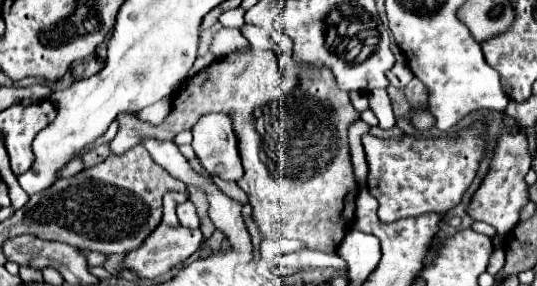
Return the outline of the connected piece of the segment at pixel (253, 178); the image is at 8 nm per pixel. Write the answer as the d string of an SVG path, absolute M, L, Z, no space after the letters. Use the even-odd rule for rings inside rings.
M253 49L251 53L233 53L217 59L209 69L189 79L173 101L173 109L163 125L153 127L137 119L137 115L121 115L121 127L111 141L111 153L125 153L145 139L173 141L177 133L193 129L197 119L207 113L225 113L233 121L233 129L239 139L239 155L243 161L243 177L237 185L247 193L253 207L253 221L261 237L267 239L301 239L305 245L321 245L321 251L333 255L347 229L353 225L357 183L351 167L351 153L347 143L347 129L359 119L359 111L351 105L349 93L341 91L335 83L335 75L327 67L313 67L309 63L293 63L285 71L279 71L277 55L273 51ZM289 99L293 99L289 107Z

